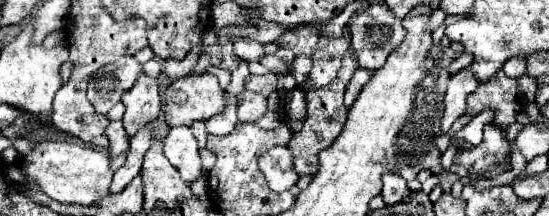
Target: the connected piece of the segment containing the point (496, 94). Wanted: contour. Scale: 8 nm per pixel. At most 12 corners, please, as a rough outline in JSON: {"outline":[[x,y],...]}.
{"outline":[[495,74],[467,98],[467,116],[493,110],[493,124],[507,134],[517,122],[519,84]]}

